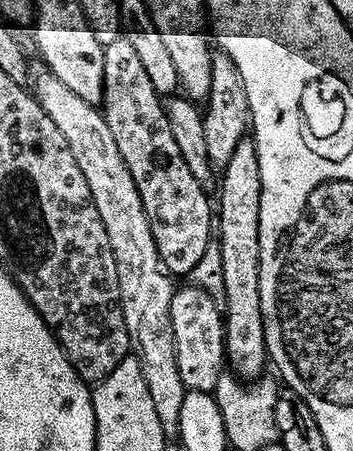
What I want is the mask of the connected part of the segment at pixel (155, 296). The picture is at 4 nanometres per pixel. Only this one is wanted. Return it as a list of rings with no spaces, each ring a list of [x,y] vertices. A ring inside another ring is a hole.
[[[40,70],[34,73],[33,95],[36,102],[53,118],[57,130],[65,134],[65,142],[69,142],[69,150],[73,150],[73,158],[85,174],[85,182],[89,182],[89,194],[93,194],[93,204],[97,206],[97,214],[101,214],[101,222],[105,226],[105,234],[109,234],[109,246],[113,246],[113,262],[117,262],[117,282],[119,283],[119,305],[125,318],[125,330],[131,339],[134,355],[141,362],[141,374],[145,374],[145,383],[149,386],[149,394],[153,397],[153,406],[157,409],[157,418],[161,418],[164,433],[175,434],[179,430],[181,418],[181,402],[189,398],[185,385],[181,382],[181,370],[177,366],[177,346],[171,325],[171,299],[176,290],[172,277],[165,271],[159,260],[157,246],[153,242],[153,230],[149,226],[149,218],[145,214],[145,206],[141,202],[141,194],[137,194],[137,186],[121,158],[121,150],[117,150],[117,142],[109,131],[102,111],[96,105],[85,102],[85,98],[77,98],[61,78],[52,72]]]

